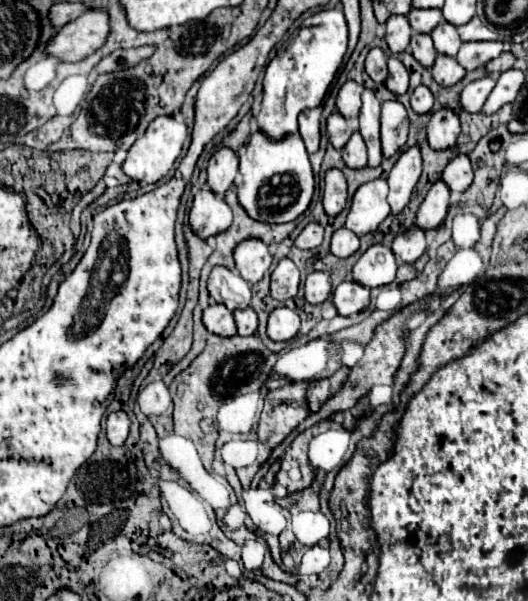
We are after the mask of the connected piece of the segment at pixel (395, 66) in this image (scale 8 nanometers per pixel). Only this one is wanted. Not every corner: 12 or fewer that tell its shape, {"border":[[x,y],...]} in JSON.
{"border":[[388,57],[386,87],[408,91],[408,71],[398,57]]}

